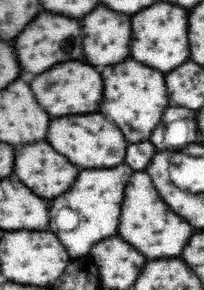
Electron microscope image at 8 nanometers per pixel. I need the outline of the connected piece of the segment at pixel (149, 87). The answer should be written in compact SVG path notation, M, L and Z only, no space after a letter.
M125 60L103 68L101 76L105 76L105 88L99 112L109 116L121 132L125 132L129 144L149 140L165 109L171 106L163 72L147 68L135 60Z

